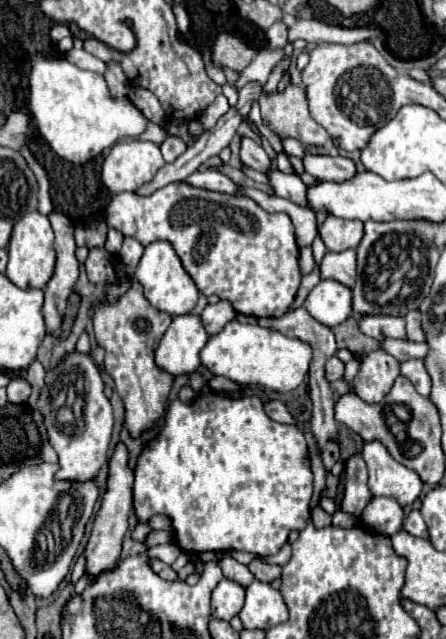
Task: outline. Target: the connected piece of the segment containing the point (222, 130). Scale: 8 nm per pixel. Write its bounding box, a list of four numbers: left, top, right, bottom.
[135,83,261,195]

